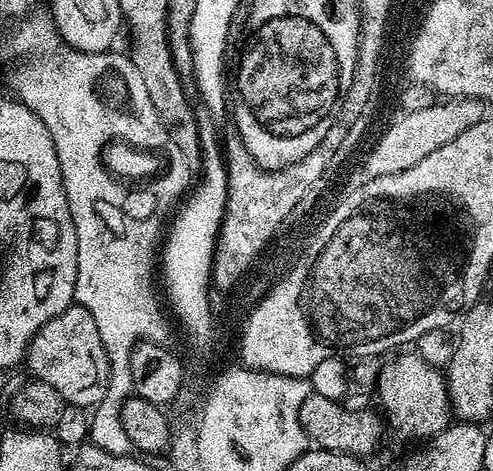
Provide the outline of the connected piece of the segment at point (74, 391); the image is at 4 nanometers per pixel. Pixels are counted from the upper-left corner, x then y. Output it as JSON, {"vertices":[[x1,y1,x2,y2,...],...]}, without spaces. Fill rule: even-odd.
{"vertices":[[75,303,66,307,62,315,54,315,50,323,32,336,26,354,27,365,35,380,50,383,50,387,54,387,67,404,85,407,95,407,106,395,112,374,106,347,102,343,102,335,98,335,94,318,86,307]]}

